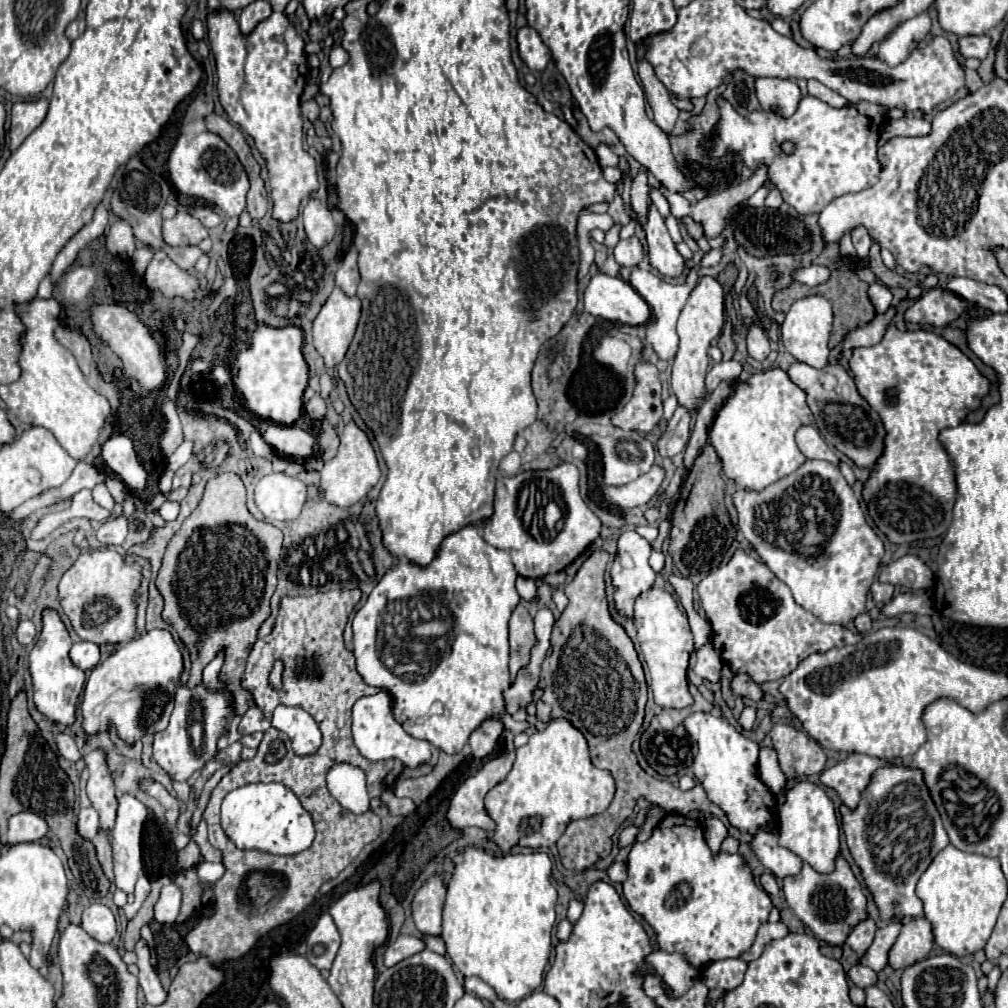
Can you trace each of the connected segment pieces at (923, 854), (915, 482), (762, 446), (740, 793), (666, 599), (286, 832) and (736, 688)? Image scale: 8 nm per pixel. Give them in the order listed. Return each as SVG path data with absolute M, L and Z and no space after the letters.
M906 762L886 764L874 772L870 786L862 792L862 802L854 810L840 804L846 844L856 866L862 870L868 892L884 922L904 916L922 916L922 902L914 894L916 882L926 872L940 850L948 846L948 836L940 814L930 798L924 774Z
M890 326L882 342L870 348L856 348L848 362L860 396L880 414L886 440L884 454L876 462L870 480L864 484L864 500L876 526L892 544L906 544L914 540L936 538L944 534L952 522L952 508L956 502L956 474L952 460L938 440L938 434L948 426L958 426L972 410L978 410L982 398L990 392L990 380L978 372L974 362L946 342L946 338L928 330L898 330Z
M770 368L738 382L724 406L718 410L708 432L708 442L716 448L724 474L744 490L764 490L772 482L792 474L808 458L798 450L796 432L814 422L806 406L806 392L790 382L782 368Z
M694 712L684 720L684 726L698 742L698 754L692 764L692 772L704 786L708 800L720 806L728 816L728 822L742 834L754 836L758 830L770 830L778 834L776 828L770 828L776 822L776 814L772 812L776 806L774 794L758 778L758 744L730 726L724 718L716 718L706 712Z
M650 588L636 598L634 624L638 630L638 642L644 652L644 660L650 670L650 686L654 702L662 708L686 708L692 706L688 692L688 658L692 652L692 632L688 628L686 614L680 612L674 596L664 588Z
M256 782L256 784L246 784L246 786L240 786L232 792L228 792L226 798L222 800L220 818L222 818L224 834L240 850L262 850L262 852L276 854L276 856L294 856L294 854L308 850L316 836L310 812L300 804L298 796L290 788L286 788L284 784L278 784L278 782Z
M736 674L732 678L732 692L738 694L738 696L744 696L744 698L750 698L754 702L758 702L758 700L764 698L762 688L748 674Z

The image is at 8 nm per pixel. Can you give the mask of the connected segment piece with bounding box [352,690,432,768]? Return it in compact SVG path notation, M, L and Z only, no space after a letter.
M380 690L372 696L360 698L354 708L352 708L354 724L352 724L352 734L354 734L354 744L360 750L360 754L368 760L390 760L398 758L402 760L408 768L416 768L418 764L424 764L432 756L432 746L426 740L412 738L410 734L404 732L404 728L394 720L392 714L392 696L386 690Z

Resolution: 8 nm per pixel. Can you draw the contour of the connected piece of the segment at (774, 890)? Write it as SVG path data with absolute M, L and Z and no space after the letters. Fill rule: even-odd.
M764 872L764 874L760 876L760 884L762 884L762 888L764 888L770 896L776 896L776 894L780 892L778 882L776 882L776 878L774 878L770 872Z

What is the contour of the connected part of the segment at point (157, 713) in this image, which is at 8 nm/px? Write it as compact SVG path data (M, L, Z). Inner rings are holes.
M150 630L130 640L90 672L82 700L84 730L96 734L110 728L112 722L118 736L128 744L134 744L144 734L164 730L174 708L174 692L182 670L182 652L168 630Z

